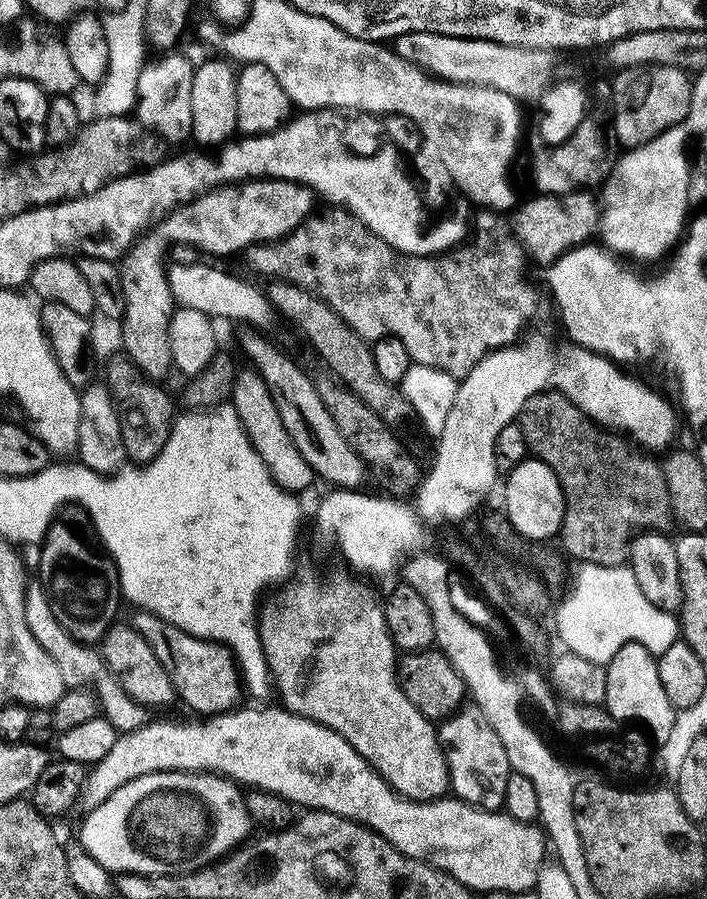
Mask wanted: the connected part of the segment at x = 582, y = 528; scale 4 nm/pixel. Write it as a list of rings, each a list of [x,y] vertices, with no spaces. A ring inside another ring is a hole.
[[[546,391],[535,392],[532,397],[522,406],[518,423],[522,430],[522,438],[526,438],[526,446],[529,453],[535,459],[546,462],[546,466],[550,466],[550,470],[554,470],[554,474],[558,478],[558,486],[562,486],[562,494],[564,495],[564,513],[562,514],[562,526],[558,533],[558,541],[573,556],[573,561],[582,564],[597,564],[598,566],[621,566],[628,559],[628,547],[632,544],[632,539],[639,532],[661,532],[665,531],[667,524],[673,523],[672,511],[670,510],[670,496],[666,490],[666,478],[660,469],[661,461],[655,455],[649,454],[645,449],[635,445],[627,436],[613,432],[609,429],[600,427],[595,424],[590,417],[582,414],[582,410],[578,410],[578,406],[574,406],[574,402],[570,402],[570,398],[566,398],[560,392]]]

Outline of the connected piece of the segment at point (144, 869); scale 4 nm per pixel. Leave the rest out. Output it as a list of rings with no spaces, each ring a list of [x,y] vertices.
[[[155,772],[146,774],[142,778],[134,778],[126,782],[126,786],[118,786],[118,790],[114,790],[114,794],[106,798],[106,802],[91,809],[85,816],[88,817],[80,828],[78,842],[90,854],[90,858],[94,858],[113,874],[136,872],[140,876],[174,876],[177,872],[192,872],[196,868],[204,868],[207,864],[213,864],[215,860],[219,860],[221,856],[228,855],[241,842],[247,841],[250,836],[248,831],[253,831],[254,828],[244,805],[244,792],[233,781],[227,780],[224,776],[217,776],[215,772]]]

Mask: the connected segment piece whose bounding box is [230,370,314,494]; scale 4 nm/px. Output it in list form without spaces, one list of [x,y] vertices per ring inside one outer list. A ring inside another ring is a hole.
[[[240,370],[235,373],[231,406],[238,414],[254,450],[272,473],[276,485],[285,488],[287,492],[301,494],[300,492],[306,491],[311,486],[312,480],[314,481],[313,470],[306,462],[306,458],[298,454],[294,438],[286,434],[286,426],[282,426],[282,418],[278,418],[278,406],[274,406],[274,398],[270,398],[270,390],[266,390],[266,382],[262,382],[262,378],[254,370],[247,371]]]

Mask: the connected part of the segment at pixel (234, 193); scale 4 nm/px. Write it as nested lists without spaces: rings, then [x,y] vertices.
[[[265,178],[225,184],[224,187],[214,188],[205,196],[177,208],[145,232],[128,249],[119,265],[124,299],[124,329],[120,332],[120,340],[124,343],[123,355],[150,380],[163,381],[163,376],[173,371],[168,327],[174,311],[174,301],[172,291],[168,289],[166,259],[164,260],[171,244],[192,244],[201,253],[213,252],[216,256],[228,256],[231,252],[243,253],[250,244],[278,240],[303,224],[314,212],[312,196],[314,197],[313,189],[296,184],[293,180]]]

